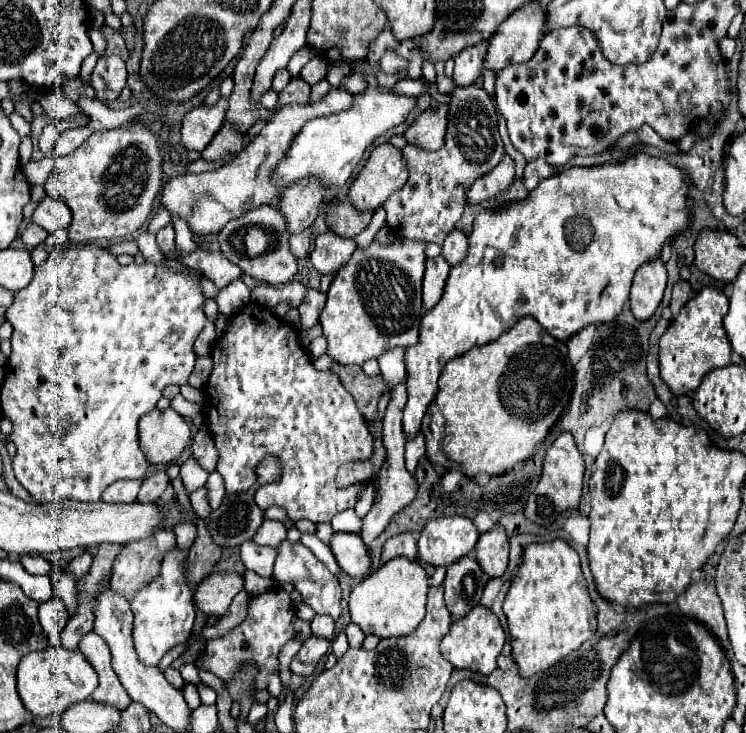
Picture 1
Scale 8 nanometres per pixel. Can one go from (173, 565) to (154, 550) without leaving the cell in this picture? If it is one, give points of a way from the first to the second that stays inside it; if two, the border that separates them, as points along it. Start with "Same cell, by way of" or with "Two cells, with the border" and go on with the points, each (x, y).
Two cells, with the border (130, 602), (141, 589), (157, 580), (157, 577), (161, 574), (161, 567), (165, 557), (170, 552), (173, 552), (176, 546)

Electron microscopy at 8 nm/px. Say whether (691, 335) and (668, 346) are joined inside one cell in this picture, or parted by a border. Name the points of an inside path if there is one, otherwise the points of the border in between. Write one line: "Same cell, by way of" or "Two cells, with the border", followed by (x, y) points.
Same cell, by way of (680, 341)

